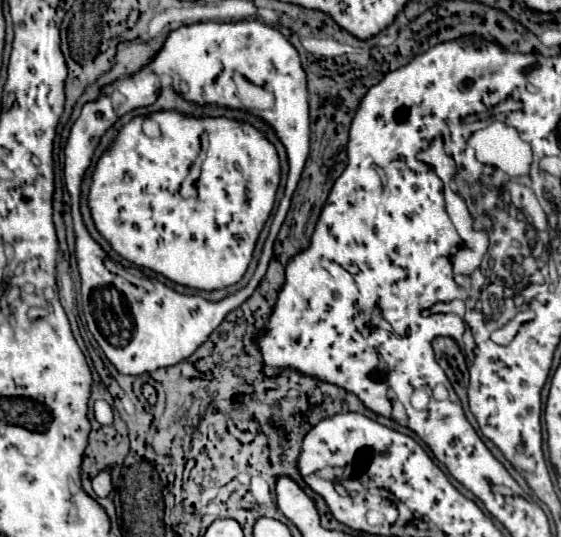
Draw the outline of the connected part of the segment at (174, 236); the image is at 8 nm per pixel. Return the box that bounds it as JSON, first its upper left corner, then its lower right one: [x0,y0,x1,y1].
[88,110,280,290]

